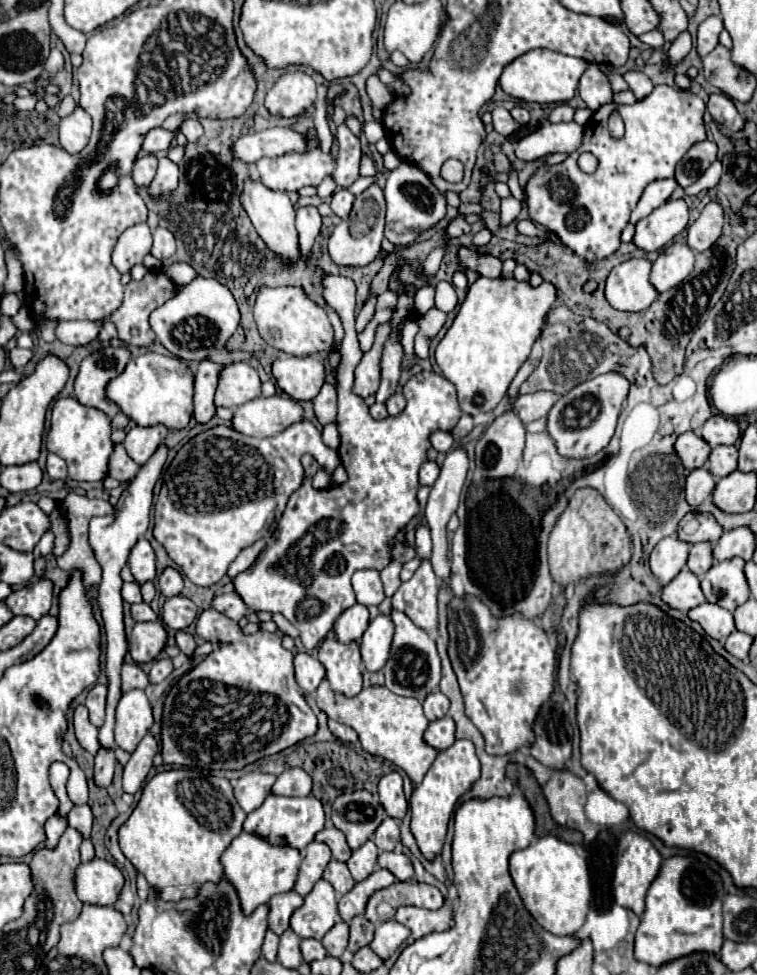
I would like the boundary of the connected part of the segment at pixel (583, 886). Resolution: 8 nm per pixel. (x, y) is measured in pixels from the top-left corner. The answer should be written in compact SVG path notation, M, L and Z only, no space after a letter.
M553 835L541 837L537 843L515 851L509 857L509 871L517 885L517 891L523 899L523 905L533 915L533 919L553 935L575 935L575 931L585 923L591 899L591 881L585 854L577 852L571 843L565 843Z

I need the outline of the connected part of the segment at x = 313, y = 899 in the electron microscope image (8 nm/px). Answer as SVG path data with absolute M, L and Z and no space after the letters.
M319 879L305 897L303 907L291 915L291 929L301 937L323 939L323 935L337 923L337 897L329 881Z

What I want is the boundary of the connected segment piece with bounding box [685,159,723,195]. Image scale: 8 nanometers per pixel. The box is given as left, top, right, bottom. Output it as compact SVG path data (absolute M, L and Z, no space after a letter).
M717 159L707 171L703 172L703 175L699 177L699 181L685 188L685 193L687 195L698 195L703 190L709 190L715 187L721 178L721 173L723 173L721 161Z

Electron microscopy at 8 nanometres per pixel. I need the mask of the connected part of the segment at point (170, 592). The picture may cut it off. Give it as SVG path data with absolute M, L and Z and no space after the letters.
M165 569L163 575L159 577L159 591L161 591L161 595L165 595L169 599L169 597L179 595L181 589L183 589L181 573L177 569Z

